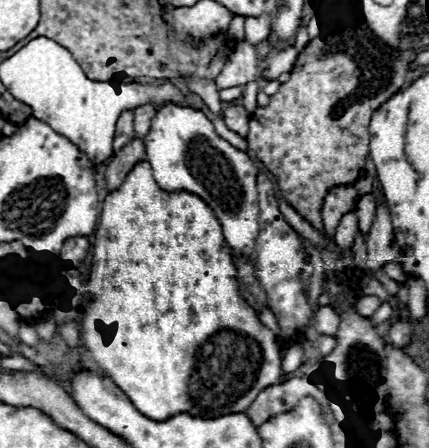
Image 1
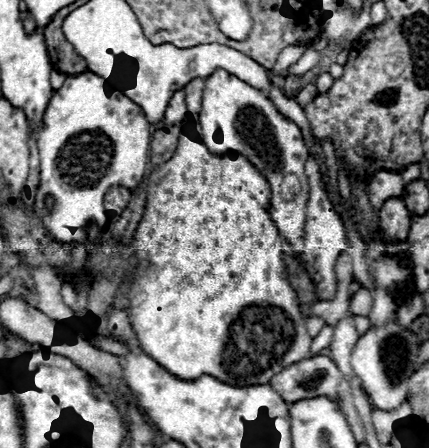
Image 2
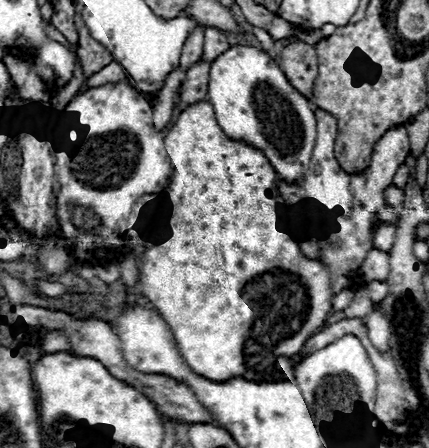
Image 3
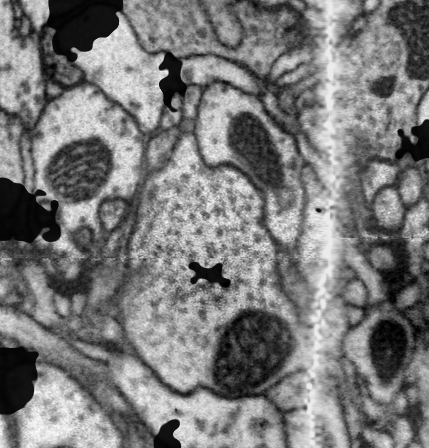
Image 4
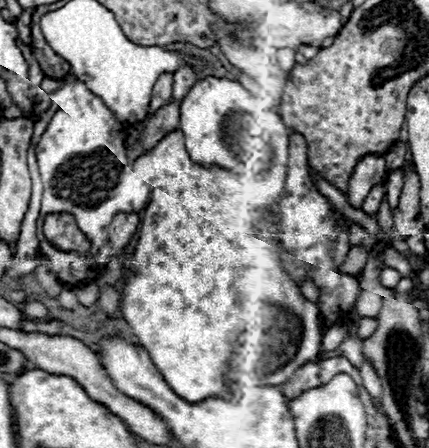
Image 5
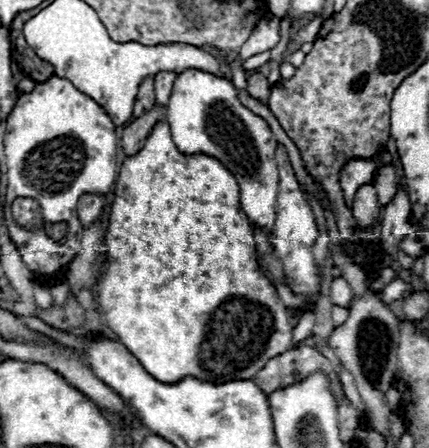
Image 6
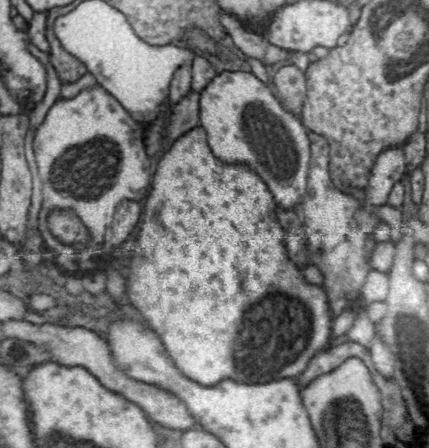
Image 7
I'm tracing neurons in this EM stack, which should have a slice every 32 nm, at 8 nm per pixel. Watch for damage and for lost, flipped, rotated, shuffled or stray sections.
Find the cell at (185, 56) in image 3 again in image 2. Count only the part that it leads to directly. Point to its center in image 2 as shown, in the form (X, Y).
(176, 112)

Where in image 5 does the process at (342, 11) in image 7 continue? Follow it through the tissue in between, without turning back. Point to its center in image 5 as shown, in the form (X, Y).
(287, 25)

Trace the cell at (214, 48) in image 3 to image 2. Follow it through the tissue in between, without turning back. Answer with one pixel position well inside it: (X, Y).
(194, 90)

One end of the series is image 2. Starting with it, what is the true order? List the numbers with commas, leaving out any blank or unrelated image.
2, 4, 6, 1, 5, 7, 3

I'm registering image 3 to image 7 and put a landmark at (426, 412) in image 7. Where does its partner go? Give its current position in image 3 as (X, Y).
(420, 394)

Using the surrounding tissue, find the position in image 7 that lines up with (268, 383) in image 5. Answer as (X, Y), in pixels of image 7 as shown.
(283, 374)

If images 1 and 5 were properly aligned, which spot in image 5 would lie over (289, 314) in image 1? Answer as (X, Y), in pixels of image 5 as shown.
(333, 292)

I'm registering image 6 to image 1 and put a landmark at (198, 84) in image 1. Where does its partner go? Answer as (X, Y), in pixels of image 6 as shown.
(221, 50)

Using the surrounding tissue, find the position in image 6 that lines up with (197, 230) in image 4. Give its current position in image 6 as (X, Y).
(176, 217)

